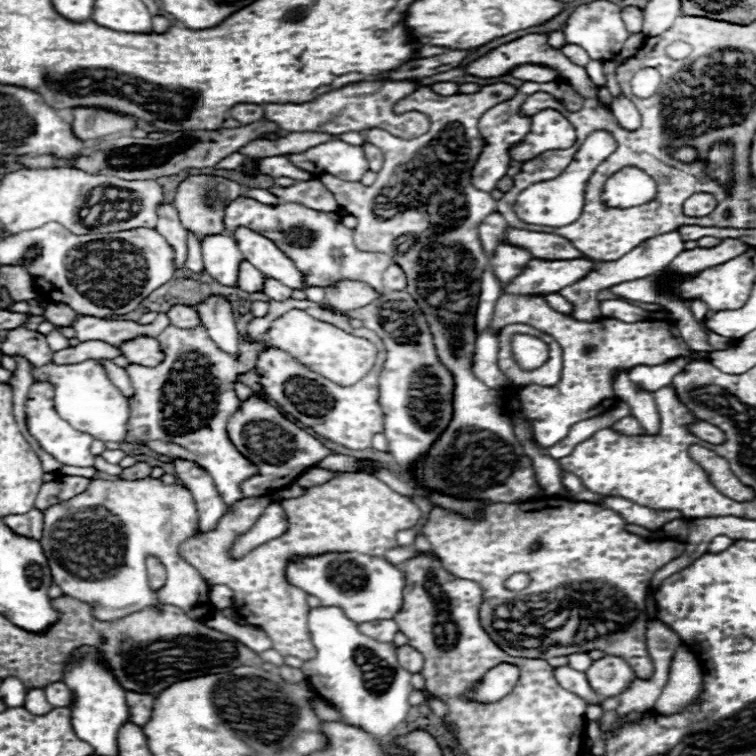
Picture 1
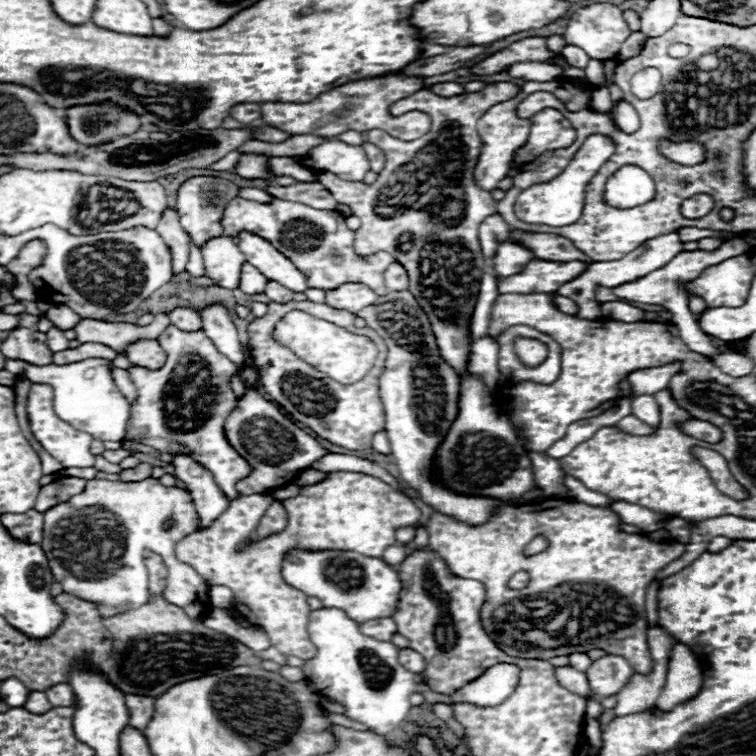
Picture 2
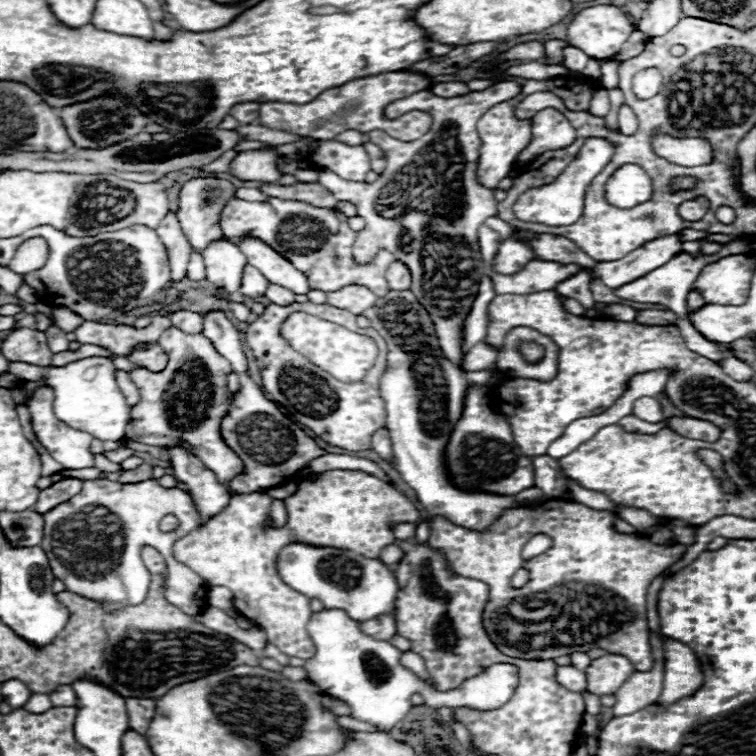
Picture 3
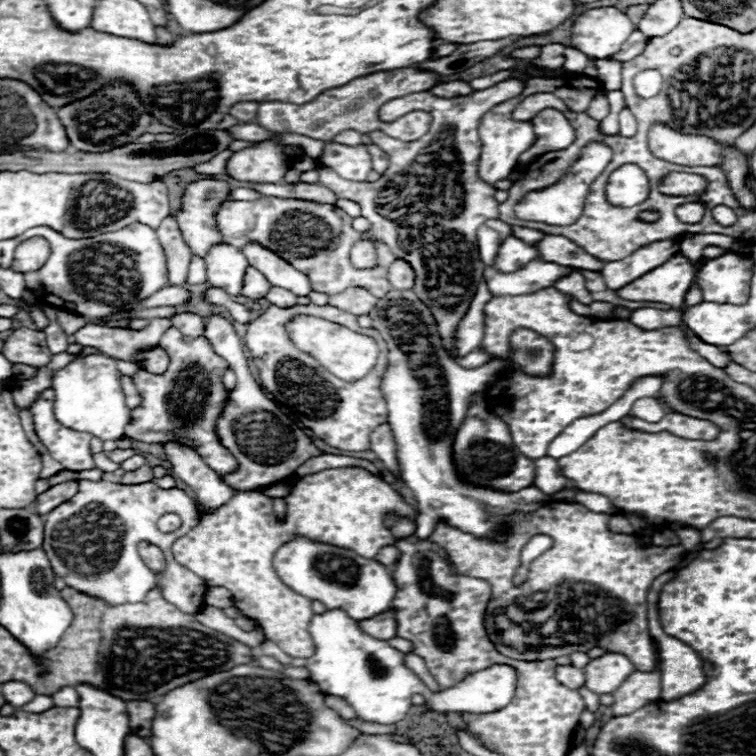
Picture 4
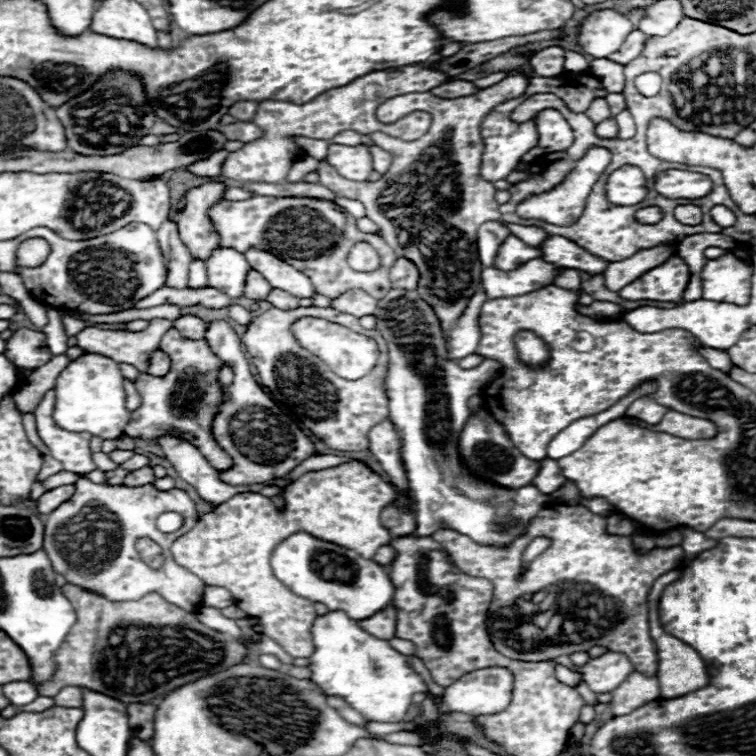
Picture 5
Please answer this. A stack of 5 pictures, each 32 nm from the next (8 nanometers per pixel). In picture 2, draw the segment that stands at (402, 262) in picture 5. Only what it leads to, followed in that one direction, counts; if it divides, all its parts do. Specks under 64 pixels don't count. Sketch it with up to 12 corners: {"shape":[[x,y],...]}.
{"shape":[[394,262],[384,272],[388,290],[408,290],[408,272]]}

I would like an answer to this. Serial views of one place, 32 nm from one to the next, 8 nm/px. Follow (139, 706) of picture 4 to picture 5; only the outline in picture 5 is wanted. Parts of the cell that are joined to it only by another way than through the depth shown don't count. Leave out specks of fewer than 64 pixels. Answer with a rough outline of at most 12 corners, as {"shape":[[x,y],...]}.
{"shape":[[130,704],[128,724],[136,738],[154,736],[152,704]]}

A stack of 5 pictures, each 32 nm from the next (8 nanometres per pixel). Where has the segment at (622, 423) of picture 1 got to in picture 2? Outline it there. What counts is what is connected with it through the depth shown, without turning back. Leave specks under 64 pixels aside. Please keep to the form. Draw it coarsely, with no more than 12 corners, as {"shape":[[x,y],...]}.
{"shape":[[626,416],[618,424],[628,434],[652,434],[658,428]]}

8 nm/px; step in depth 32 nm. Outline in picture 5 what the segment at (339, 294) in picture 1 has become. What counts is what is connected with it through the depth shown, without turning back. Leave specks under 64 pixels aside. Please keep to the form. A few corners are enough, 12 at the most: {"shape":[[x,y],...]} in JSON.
{"shape":[[360,290],[332,300],[336,310],[356,318],[372,316],[378,300]]}

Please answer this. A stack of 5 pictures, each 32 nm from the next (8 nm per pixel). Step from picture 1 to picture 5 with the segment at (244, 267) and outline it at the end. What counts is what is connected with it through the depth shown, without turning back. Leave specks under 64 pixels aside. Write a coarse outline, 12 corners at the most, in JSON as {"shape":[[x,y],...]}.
{"shape":[[248,272],[244,296],[250,300],[266,300],[272,286],[260,272]]}

